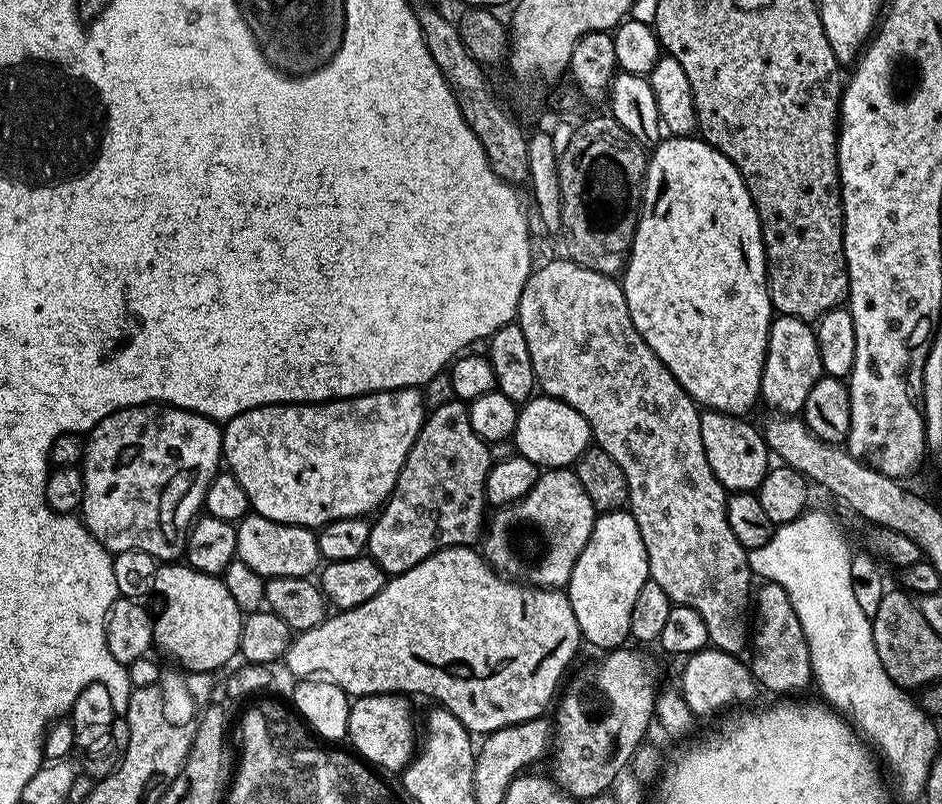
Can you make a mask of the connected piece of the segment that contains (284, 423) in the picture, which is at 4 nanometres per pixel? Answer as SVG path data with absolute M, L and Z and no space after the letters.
M395 388L393 392L370 392L367 396L349 396L343 400L330 400L327 402L309 402L306 404L264 404L261 408L252 408L249 412L239 412L233 418L233 420L227 421L222 428L222 460L226 465L227 471L234 474L234 478L238 478L238 482L242 482L242 490L246 490L248 495L248 502L251 511L258 516L265 516L270 518L274 522L282 522L283 524L301 524L304 528L311 528L313 530L319 530L324 525L334 522L335 520L341 520L342 518L354 518L355 516L364 518L369 514L367 512L375 513L377 509L383 505L384 501L391 496L394 486L398 482L398 474L402 470L402 466L406 462L406 458L410 454L410 450L414 446L414 442L418 438L420 433L420 427L424 424L424 418L426 415L426 407L423 391L420 388Z

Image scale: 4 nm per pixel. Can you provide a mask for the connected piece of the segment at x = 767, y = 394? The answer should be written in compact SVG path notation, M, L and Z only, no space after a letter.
M777 315L768 331L768 349L762 370L760 396L776 414L803 413L810 390L825 375L813 325L793 316Z

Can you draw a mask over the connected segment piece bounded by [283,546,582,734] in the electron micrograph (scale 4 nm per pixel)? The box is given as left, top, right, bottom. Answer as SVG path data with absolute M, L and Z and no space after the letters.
M461 546L459 548L440 549L440 551L435 552L432 556L427 556L418 566L414 566L410 570L393 575L391 579L385 583L384 588L378 590L378 594L374 594L374 598L370 598L370 602L362 602L362 606L358 606L357 608L345 608L337 611L335 614L329 615L325 618L325 620L318 626L314 626L314 630L306 630L305 632L293 635L292 645L290 645L287 652L284 653L283 663L285 665L288 664L288 672L290 675L296 676L295 678L323 678L325 680L330 680L332 683L339 686L343 692L348 693L349 697L352 698L359 698L361 696L379 696L381 694L409 694L408 692L413 692L416 696L433 696L433 698L436 699L435 703L439 705L439 707L444 708L450 714L454 714L454 718L458 718L458 722L462 722L464 727L468 729L469 733L477 734L476 732L480 732L479 734L487 734L494 730L502 730L506 726L514 726L515 724L521 724L527 720L535 720L543 717L545 715L544 711L548 708L548 703L550 703L549 708L553 703L554 697L557 695L558 689L561 687L560 679L563 678L564 671L568 668L568 663L575 658L576 651L579 650L580 644L582 645L582 637L578 630L578 618L574 618L574 610L570 610L570 602L563 591L555 588L534 588L531 586L525 586L519 582L513 582L493 570L492 565L484 559L483 555L481 555L475 547Z

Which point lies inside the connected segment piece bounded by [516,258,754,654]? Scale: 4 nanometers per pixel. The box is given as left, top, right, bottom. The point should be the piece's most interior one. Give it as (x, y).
(587, 352)

